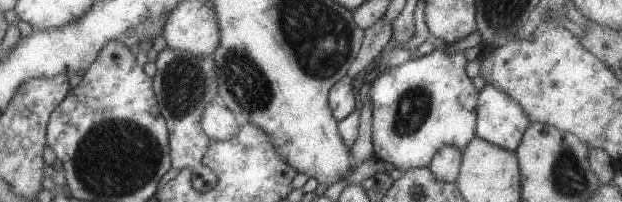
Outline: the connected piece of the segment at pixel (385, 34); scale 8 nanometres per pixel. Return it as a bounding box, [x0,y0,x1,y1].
[348,16,392,79]

